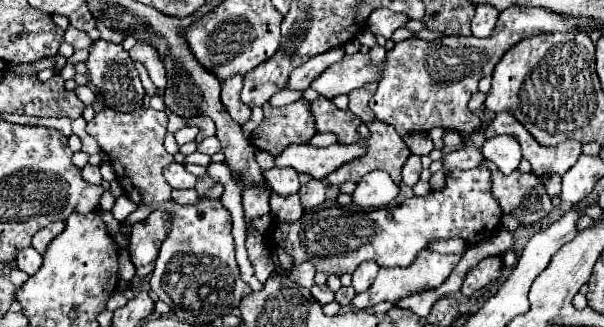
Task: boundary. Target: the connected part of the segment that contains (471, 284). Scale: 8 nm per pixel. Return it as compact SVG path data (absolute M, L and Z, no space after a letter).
M500 255L482 259L476 267L468 269L468 273L466 273L464 281L462 281L460 293L466 295L466 297L478 295L484 287L488 287L490 283L494 283L496 279L502 277L502 267L504 267L504 263L502 263Z

